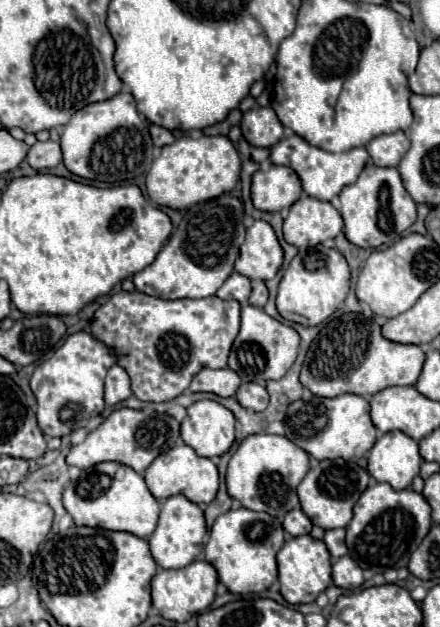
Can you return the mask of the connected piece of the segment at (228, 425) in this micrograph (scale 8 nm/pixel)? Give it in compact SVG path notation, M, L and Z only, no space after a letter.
M212 399L196 401L188 407L180 433L186 445L196 449L202 457L220 457L234 443L236 419L230 409Z

